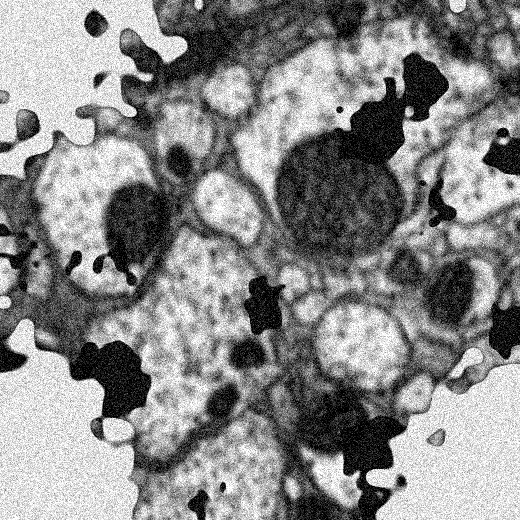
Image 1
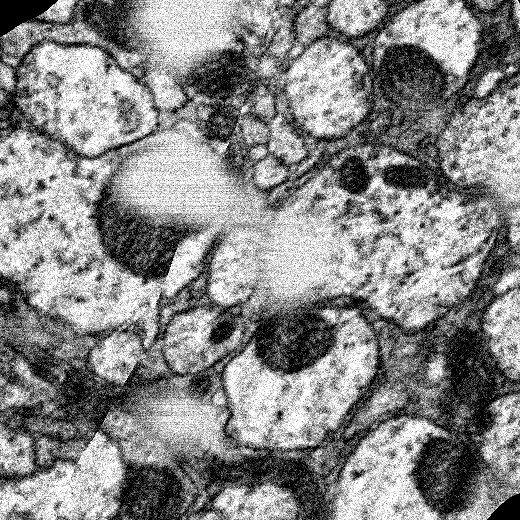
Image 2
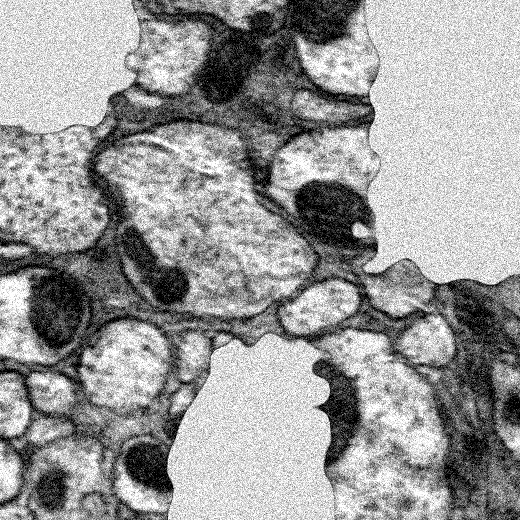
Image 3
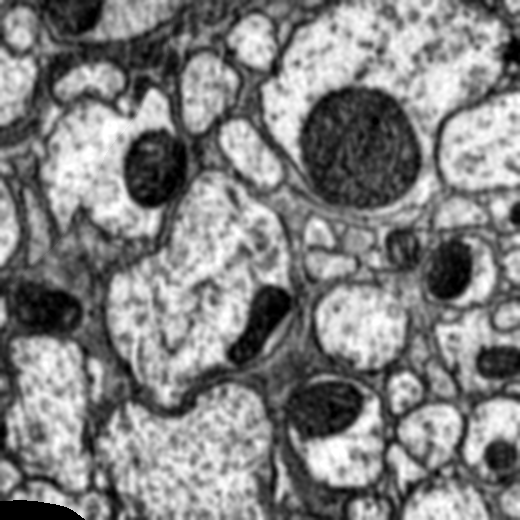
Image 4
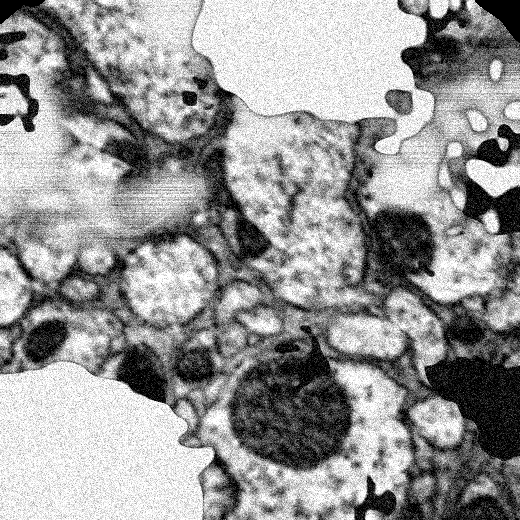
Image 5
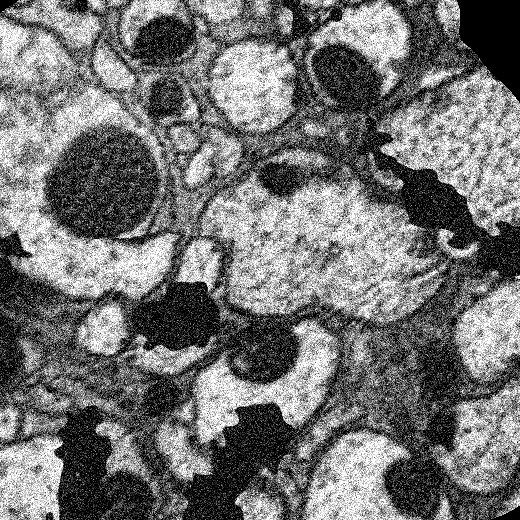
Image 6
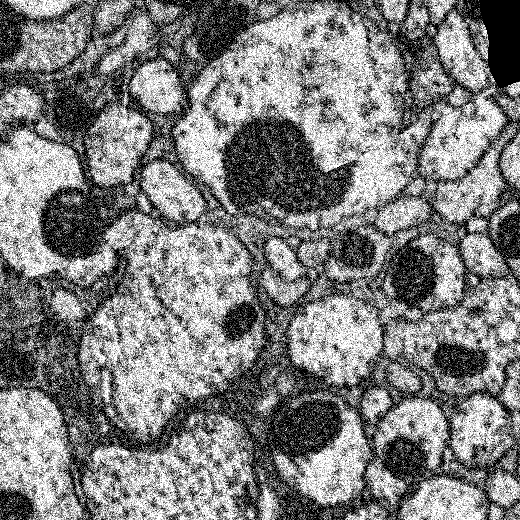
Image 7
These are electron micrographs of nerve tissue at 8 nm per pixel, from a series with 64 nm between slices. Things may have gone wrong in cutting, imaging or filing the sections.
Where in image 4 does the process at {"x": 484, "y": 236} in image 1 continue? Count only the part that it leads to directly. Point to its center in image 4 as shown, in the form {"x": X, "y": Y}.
{"x": 461, "y": 210}

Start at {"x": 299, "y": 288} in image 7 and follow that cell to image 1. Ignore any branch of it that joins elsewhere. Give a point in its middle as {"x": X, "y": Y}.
{"x": 313, "y": 308}

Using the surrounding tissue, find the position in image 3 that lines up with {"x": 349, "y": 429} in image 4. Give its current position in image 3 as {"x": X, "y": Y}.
{"x": 27, "y": 326}

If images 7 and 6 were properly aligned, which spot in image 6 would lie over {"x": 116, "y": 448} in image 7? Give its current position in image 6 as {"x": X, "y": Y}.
{"x": 442, "y": 240}

